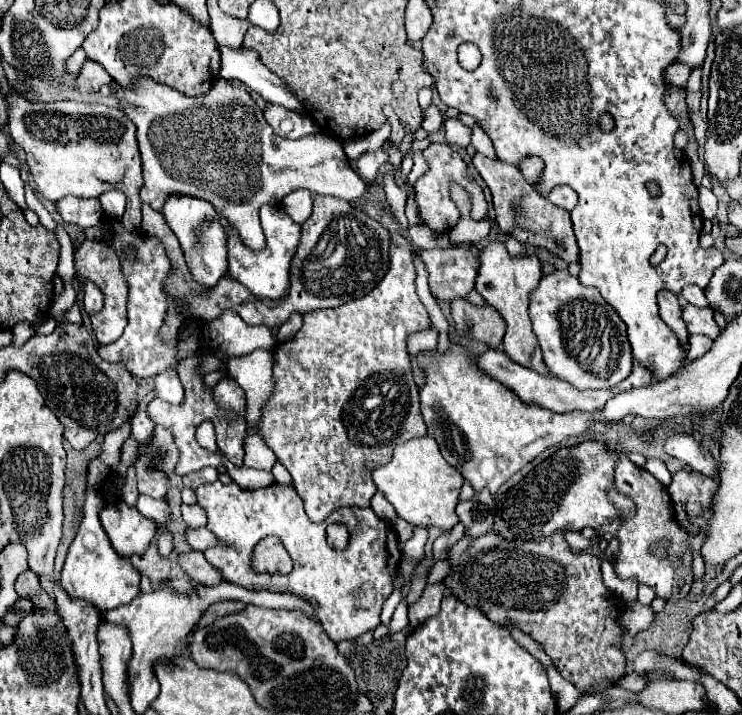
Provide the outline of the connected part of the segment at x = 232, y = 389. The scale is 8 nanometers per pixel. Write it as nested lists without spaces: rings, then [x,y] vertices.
[[[231,377],[221,379],[221,383],[217,383],[215,387],[217,387],[217,399],[221,399],[225,407],[233,407],[233,411],[245,415],[245,393]]]

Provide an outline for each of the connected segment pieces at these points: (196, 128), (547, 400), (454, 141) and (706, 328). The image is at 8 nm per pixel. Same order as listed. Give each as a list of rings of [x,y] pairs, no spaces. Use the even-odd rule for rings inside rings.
[[[141,79],[135,89],[125,91],[119,87],[117,97],[123,111],[137,127],[137,141],[143,157],[143,187],[139,191],[141,203],[147,203],[159,211],[165,195],[171,193],[185,193],[205,199],[239,231],[241,241],[251,249],[261,249],[265,245],[265,235],[259,225],[259,207],[265,203],[281,203],[281,199],[295,189],[307,189],[315,195],[335,195],[345,201],[369,201],[371,197],[371,187],[349,167],[347,155],[337,141],[321,133],[307,135],[297,141],[279,139],[263,119],[263,111],[253,103],[249,93],[229,81],[219,79],[209,95],[187,97],[171,87],[153,83],[151,79]]]
[[[501,349],[485,351],[483,355],[479,355],[475,359],[475,363],[477,363],[479,371],[485,371],[485,375],[489,375],[489,377],[497,379],[499,383],[503,383],[505,387],[509,387],[523,403],[543,407],[543,409],[549,409],[553,413],[567,413],[567,411],[575,411],[575,409],[593,413],[593,411],[603,409],[609,395],[613,395],[611,391],[579,391],[579,389],[573,389],[569,383],[565,383],[565,381],[561,381],[553,375],[545,377],[545,375],[539,375],[539,373],[527,369],[527,367],[521,367],[521,365],[513,363],[507,355],[503,355]]]
[[[447,119],[445,121],[445,137],[451,145],[467,147],[469,145],[469,135],[471,135],[471,129],[465,127],[459,119]]]
[[[687,305],[683,309],[683,321],[687,325],[689,335],[705,335],[709,339],[715,339],[719,335],[719,327],[713,319],[713,311],[709,307],[699,309],[695,305]]]

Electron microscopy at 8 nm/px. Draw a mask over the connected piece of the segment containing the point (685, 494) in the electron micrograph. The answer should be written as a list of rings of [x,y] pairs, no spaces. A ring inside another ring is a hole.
[[[677,471],[667,487],[673,503],[683,503],[689,515],[703,515],[709,511],[709,503],[717,491],[717,479],[711,479],[699,471]]]

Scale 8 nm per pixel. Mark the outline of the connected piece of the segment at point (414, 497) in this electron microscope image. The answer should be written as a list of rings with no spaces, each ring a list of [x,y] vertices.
[[[423,437],[397,445],[393,459],[387,465],[375,467],[371,477],[377,491],[385,495],[397,515],[413,527],[439,527],[441,531],[449,531],[459,521],[455,505],[459,501],[463,477],[443,459],[435,439]]]

